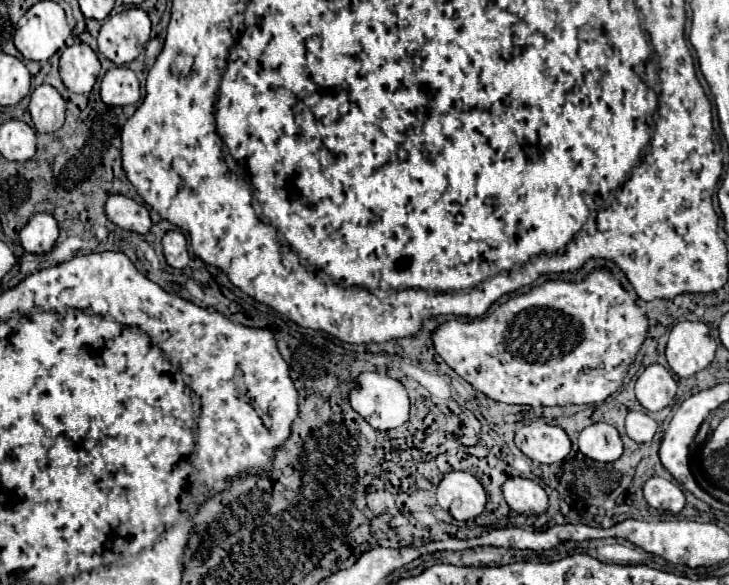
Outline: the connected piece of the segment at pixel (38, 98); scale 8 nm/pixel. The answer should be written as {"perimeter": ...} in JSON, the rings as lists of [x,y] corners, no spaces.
{"perimeter":[[[40,85],[32,91],[30,115],[38,133],[52,133],[64,125],[66,101],[52,85]]]}

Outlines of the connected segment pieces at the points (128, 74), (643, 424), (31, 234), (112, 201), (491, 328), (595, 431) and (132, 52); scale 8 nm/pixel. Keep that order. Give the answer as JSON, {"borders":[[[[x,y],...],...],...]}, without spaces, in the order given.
{"borders":[[[[112,67],[102,79],[100,97],[106,105],[130,105],[140,99],[140,83],[132,69]]],[[[632,411],[632,413],[626,415],[626,433],[636,443],[652,441],[656,429],[658,429],[658,423],[650,415],[646,415],[646,413]]],[[[38,213],[20,231],[20,243],[30,253],[48,253],[58,239],[58,223],[48,213]]],[[[110,195],[106,201],[106,215],[112,223],[116,223],[122,229],[136,231],[136,233],[148,233],[150,231],[150,213],[142,203],[136,203],[130,197],[124,195]]],[[[600,267],[600,269],[592,269],[586,273],[586,277],[582,277],[580,281],[562,281],[562,279],[548,279],[536,287],[532,287],[528,293],[510,297],[506,303],[498,305],[496,311],[488,313],[482,319],[474,319],[474,321],[460,321],[460,319],[450,319],[444,321],[436,327],[436,331],[432,331],[432,343],[436,353],[464,379],[468,381],[474,389],[478,389],[480,393],[484,393],[486,397],[494,399],[494,401],[502,401],[502,403],[516,403],[516,405],[532,405],[532,407],[546,407],[546,405],[590,405],[590,403],[602,403],[608,395],[612,395],[624,381],[624,375],[628,371],[628,367],[634,363],[644,339],[648,335],[648,315],[646,311],[636,303],[636,297],[632,297],[622,285],[620,281],[612,275],[612,271],[608,267]]],[[[594,423],[590,427],[584,427],[578,437],[578,445],[586,457],[600,463],[616,461],[622,455],[622,439],[616,427],[608,423]]],[[[140,7],[108,17],[98,35],[98,49],[116,65],[126,65],[144,53],[150,39],[150,17]]]]}

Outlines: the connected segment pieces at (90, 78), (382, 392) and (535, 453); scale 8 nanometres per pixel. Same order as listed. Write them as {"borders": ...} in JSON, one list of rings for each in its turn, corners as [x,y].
{"borders":[[[[86,43],[70,45],[60,57],[60,77],[72,93],[90,93],[100,73],[100,61]]],[[[362,373],[358,389],[350,393],[350,405],[376,431],[390,431],[408,421],[410,399],[400,381],[380,373]]],[[[542,421],[524,425],[516,431],[516,447],[538,463],[560,463],[570,453],[570,439],[562,427],[548,425]]]]}

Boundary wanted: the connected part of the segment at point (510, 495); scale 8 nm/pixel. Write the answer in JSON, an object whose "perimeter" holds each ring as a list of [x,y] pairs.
{"perimeter":[[[510,477],[502,485],[502,493],[510,509],[524,515],[538,515],[544,513],[548,507],[546,491],[532,479],[524,477]]]}

